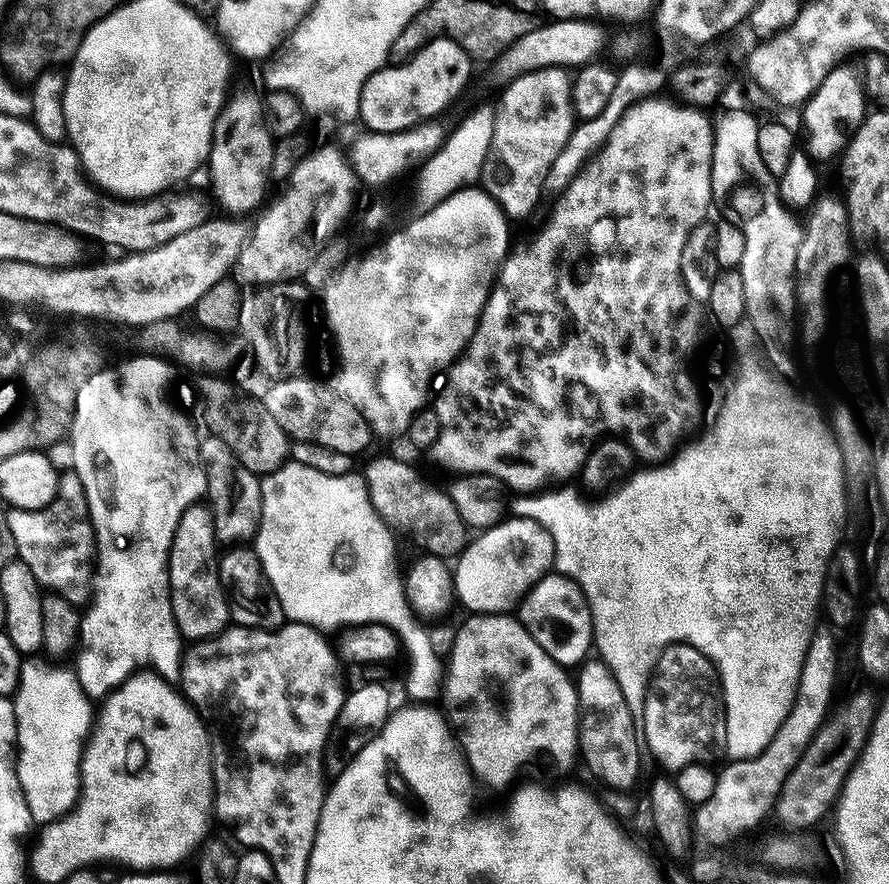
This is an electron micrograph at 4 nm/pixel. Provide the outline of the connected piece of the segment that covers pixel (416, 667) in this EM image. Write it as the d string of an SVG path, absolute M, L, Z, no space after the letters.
M285 462L261 479L260 489L262 510L254 547L285 617L291 623L308 624L321 630L348 630L364 624L386 625L400 637L403 649L408 650L412 659L412 668L416 672L408 676L408 692L416 699L413 701L430 701L432 691L435 688L437 691L442 684L442 660L431 649L428 628L420 625L421 617L414 614L408 603L402 572L396 569L397 537L374 510L363 475L356 470L341 476L322 474L322 470L310 470L310 466Z

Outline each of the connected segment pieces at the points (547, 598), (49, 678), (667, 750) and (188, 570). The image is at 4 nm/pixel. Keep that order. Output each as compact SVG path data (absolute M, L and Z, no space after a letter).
M543 576L520 601L518 619L520 625L534 638L534 642L538 642L538 646L542 646L542 650L546 650L550 658L554 658L554 662L576 666L593 651L590 606L580 587L568 576Z
M28 658L20 666L20 682L14 693L16 710L16 773L18 782L24 791L24 800L33 821L37 825L50 824L68 815L76 808L80 799L80 761L86 747L86 741L94 727L94 708L89 698L76 680L71 667L59 668L59 663L47 659Z
M674 642L656 660L656 669L642 696L642 740L659 762L671 770L691 764L716 762L725 755L726 710L720 674L712 660L692 644Z
M197 502L189 506L182 514L182 518L178 522L178 530L174 530L174 542L170 546L170 554L168 555L168 593L172 599L172 613L174 614L174 622L178 626L181 637L185 641L195 642L197 640L210 640L214 636L220 635L225 628L230 624L230 600L224 591L222 582L220 581L220 556L218 551L218 541L216 539L216 531L214 530L214 518L212 517L212 509L208 507L207 503Z

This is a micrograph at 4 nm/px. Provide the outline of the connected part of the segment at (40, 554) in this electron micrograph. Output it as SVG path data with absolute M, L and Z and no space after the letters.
M74 470L61 475L60 488L52 503L33 512L16 508L16 516L8 516L8 525L16 539L18 559L30 566L30 574L34 574L39 584L77 606L89 599L94 571L94 537L84 487Z

